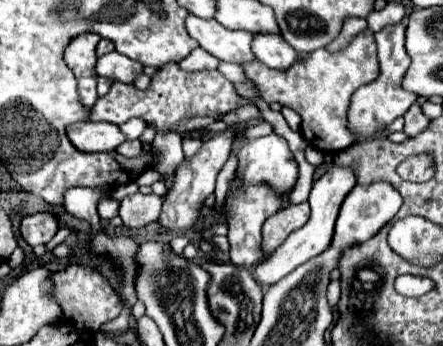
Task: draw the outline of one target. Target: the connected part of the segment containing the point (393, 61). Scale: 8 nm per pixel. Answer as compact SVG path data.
M399 21L395 25L383 27L379 33L375 33L375 43L377 43L377 53L379 53L379 65L381 73L375 81L369 85L363 85L355 91L351 99L351 107L347 113L347 125L355 137L355 143L359 141L371 141L379 133L383 133L397 117L405 115L407 109L415 103L417 95L411 91L405 91L401 87L401 79L411 63L407 51L405 51L405 23Z

